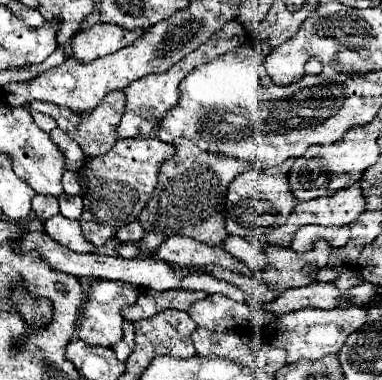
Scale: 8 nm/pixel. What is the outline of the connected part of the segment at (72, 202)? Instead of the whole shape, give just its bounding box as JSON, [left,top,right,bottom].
[58,193,84,219]

